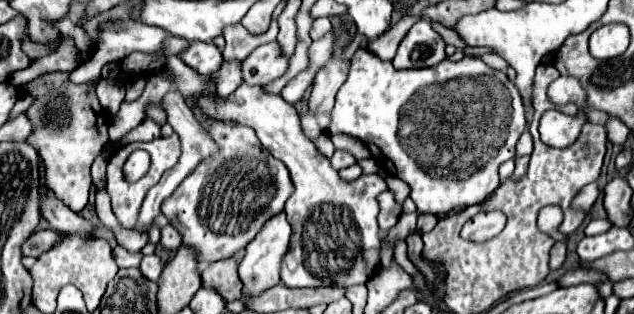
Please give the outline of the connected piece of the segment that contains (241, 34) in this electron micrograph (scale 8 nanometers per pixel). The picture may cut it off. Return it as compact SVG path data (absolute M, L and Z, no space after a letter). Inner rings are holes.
M272 20L268 31L262 35L250 35L240 23L234 27L228 27L226 33L222 33L226 39L226 47L222 49L222 55L226 61L234 61L234 59L242 61L258 45L276 40L278 32L277 20Z

